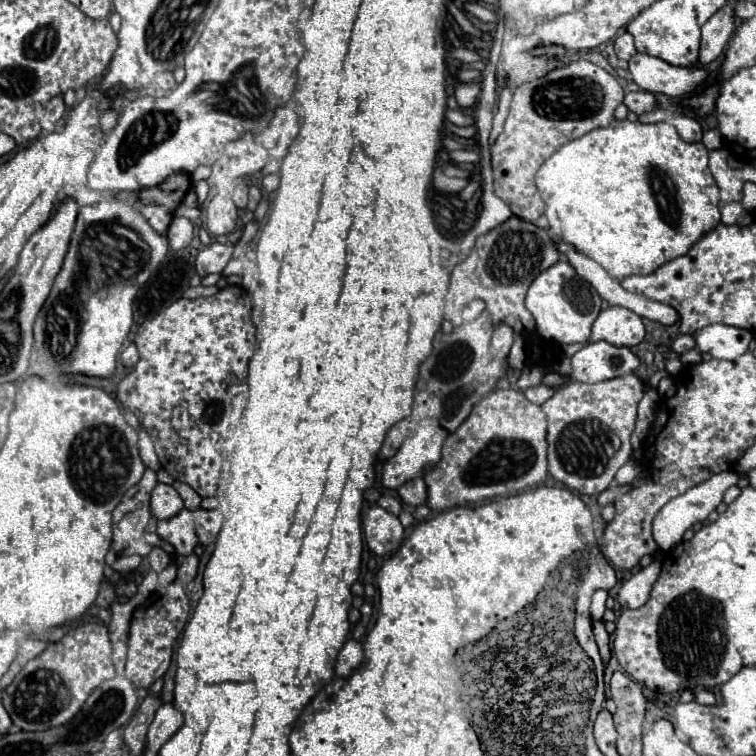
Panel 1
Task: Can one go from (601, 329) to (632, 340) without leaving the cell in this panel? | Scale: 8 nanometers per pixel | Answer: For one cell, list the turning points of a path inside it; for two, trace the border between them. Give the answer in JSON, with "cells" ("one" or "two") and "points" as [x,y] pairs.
{"cells":"one","points":[[630,341]]}

